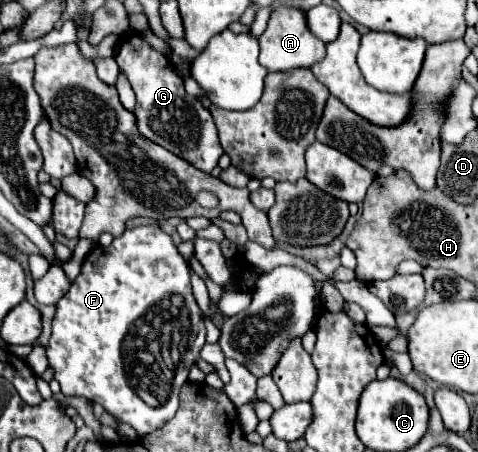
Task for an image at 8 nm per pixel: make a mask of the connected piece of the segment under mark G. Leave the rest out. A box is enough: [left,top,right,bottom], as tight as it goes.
[114,32,224,172]

